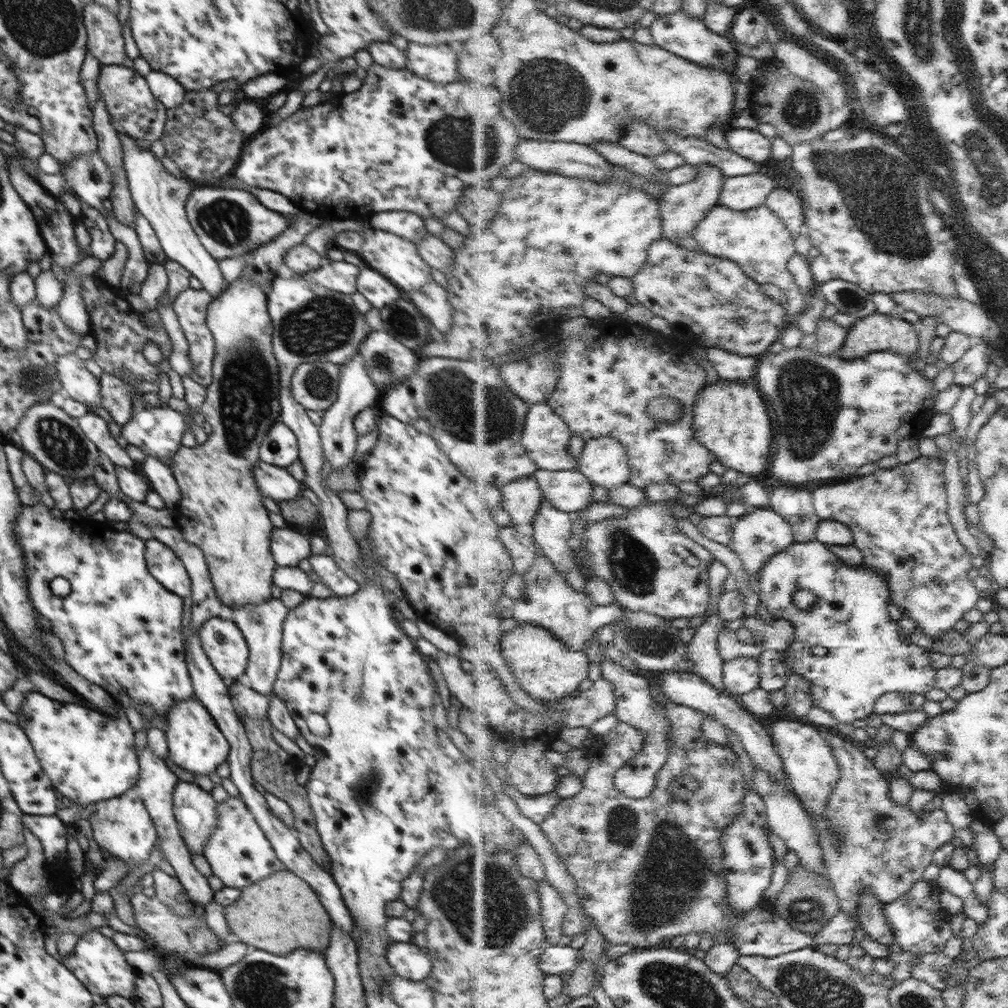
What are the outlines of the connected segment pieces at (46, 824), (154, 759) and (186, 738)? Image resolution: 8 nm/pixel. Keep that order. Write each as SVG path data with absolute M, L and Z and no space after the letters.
M24 813L20 817L23 828L28 828L42 844L44 856L48 862L66 858L67 854L67 825L55 814L38 816Z
M148 745L138 754L140 775L138 776L135 789L140 794L144 806L155 824L155 832L161 840L161 852L173 866L176 872L175 876L180 881L180 884L184 886L189 896L189 901L196 906L197 910L205 911L213 900L214 891L208 884L207 878L196 868L194 857L180 836L177 820L172 810L174 787L180 780L169 770L164 760L158 758Z
M194 695L189 700L176 702L171 708L168 711L168 730L165 732L170 759L178 767L190 771L194 776L208 775L208 773L214 773L219 765L222 767L229 756L229 742L218 728L218 725L216 725L216 721L214 721L212 715L208 713L208 709Z

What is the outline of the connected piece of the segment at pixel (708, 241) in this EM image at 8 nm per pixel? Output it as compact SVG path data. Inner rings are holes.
M719 204L698 228L696 237L704 251L738 262L757 282L778 284L791 299L789 319L796 318L808 308L809 297L802 294L798 280L788 268L797 253L796 238L786 222L767 205L750 211L736 211Z

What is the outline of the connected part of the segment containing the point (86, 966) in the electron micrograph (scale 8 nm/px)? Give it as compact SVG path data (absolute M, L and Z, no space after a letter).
M95 929L80 936L74 953L70 957L62 959L62 964L82 982L82 984L97 999L112 995L120 995L126 998L135 998L136 977L138 972L130 963L126 962L125 953L116 946L111 938L103 935Z

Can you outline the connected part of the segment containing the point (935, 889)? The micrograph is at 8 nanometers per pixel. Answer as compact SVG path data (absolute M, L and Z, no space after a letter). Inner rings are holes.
M923 878L914 888L898 900L886 903L885 914L896 934L896 943L907 951L918 955L940 952L952 938L950 920L952 916L940 903L941 888L934 881Z

